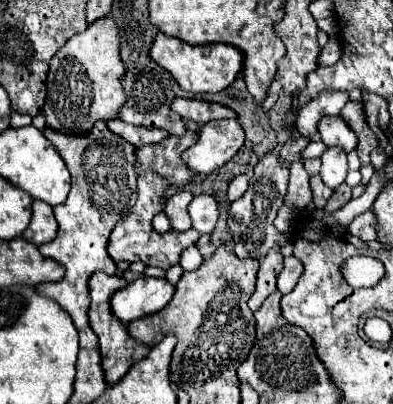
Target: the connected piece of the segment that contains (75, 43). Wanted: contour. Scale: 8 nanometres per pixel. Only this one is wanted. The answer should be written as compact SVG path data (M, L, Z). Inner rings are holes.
M99 18L89 24L85 32L69 38L51 60L47 72L47 100L43 106L47 128L61 134L83 136L97 120L117 118L125 104L125 90L121 84L123 74L125 66L119 58L117 26L109 18Z

